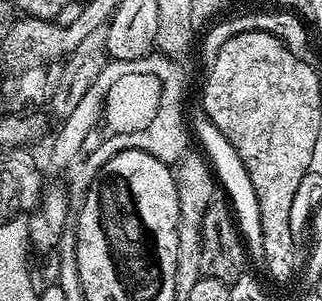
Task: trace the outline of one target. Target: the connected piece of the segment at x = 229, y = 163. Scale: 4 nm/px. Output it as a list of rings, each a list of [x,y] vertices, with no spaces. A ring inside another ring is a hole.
[[[197,106],[197,109],[190,111],[189,124],[203,146],[204,155],[209,159],[210,165],[214,171],[214,175],[218,183],[225,188],[229,197],[234,217],[241,230],[242,239],[246,243],[248,259],[257,265],[257,268],[262,267],[265,262],[263,254],[263,236],[262,224],[259,218],[258,199],[255,198],[254,186],[251,185],[250,175],[247,174],[246,167],[243,166],[242,159],[239,158],[238,152],[230,144],[230,140],[223,134],[221,130],[210,120],[210,116],[206,114],[203,106]]]

